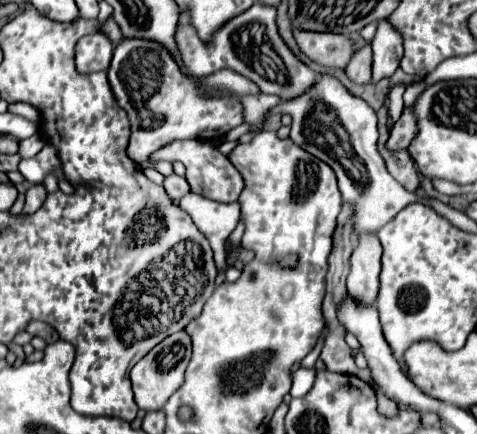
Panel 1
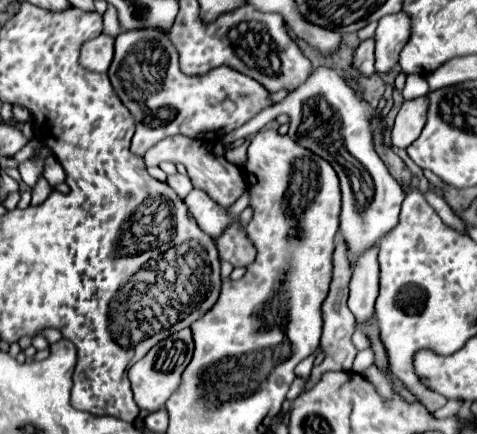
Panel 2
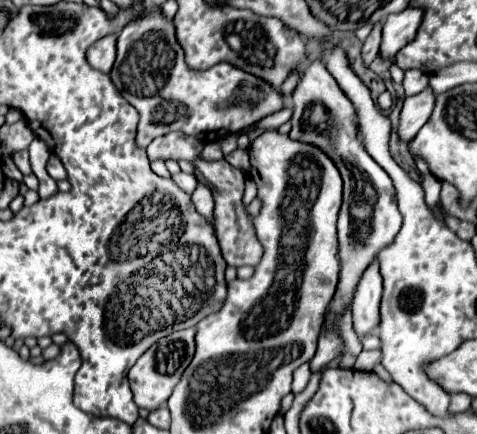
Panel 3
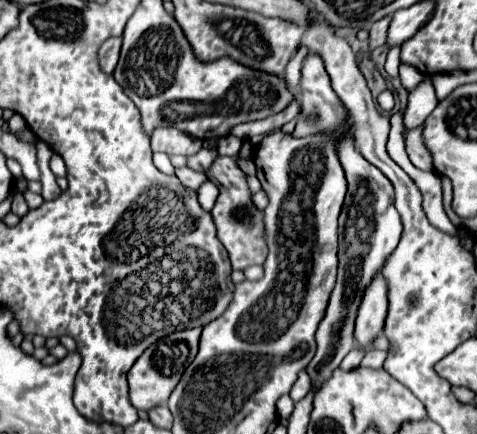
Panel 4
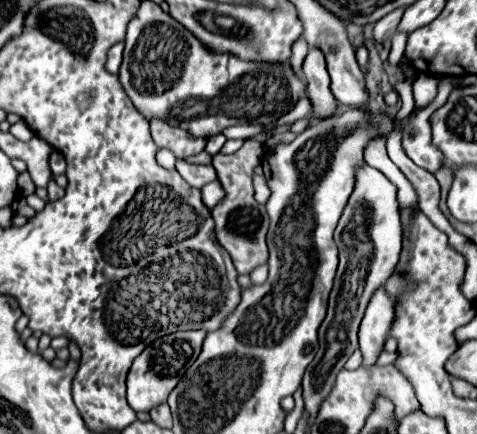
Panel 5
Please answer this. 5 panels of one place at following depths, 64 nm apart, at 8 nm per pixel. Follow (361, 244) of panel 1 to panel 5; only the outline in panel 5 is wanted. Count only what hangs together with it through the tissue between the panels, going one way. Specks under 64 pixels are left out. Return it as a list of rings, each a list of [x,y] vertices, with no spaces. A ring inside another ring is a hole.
[[[380,288],[364,314],[360,326],[360,350],[362,350],[362,366],[376,366],[378,356],[384,352],[384,342],[390,334],[390,326],[394,320],[394,304],[386,296],[384,288]]]

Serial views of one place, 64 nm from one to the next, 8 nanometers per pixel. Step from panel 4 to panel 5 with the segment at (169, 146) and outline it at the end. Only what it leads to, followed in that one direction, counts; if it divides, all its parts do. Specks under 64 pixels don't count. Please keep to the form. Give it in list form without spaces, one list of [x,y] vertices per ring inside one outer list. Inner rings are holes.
[[[150,120],[152,138],[156,140],[158,148],[172,150],[178,158],[186,158],[194,154],[194,136],[184,132],[182,128],[174,128],[170,124],[164,124],[164,120]]]

